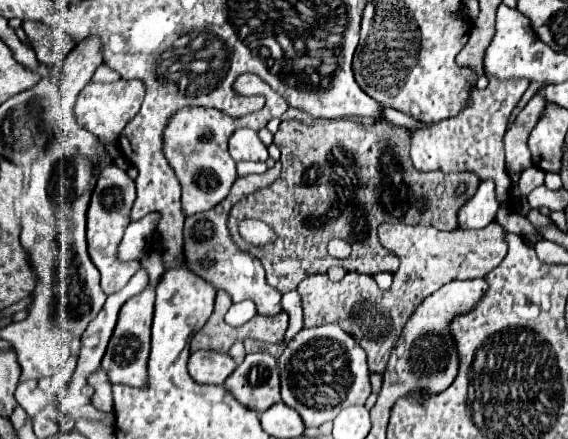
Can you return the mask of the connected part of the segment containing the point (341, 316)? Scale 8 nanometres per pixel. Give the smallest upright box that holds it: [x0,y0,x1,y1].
[298,222,508,374]

